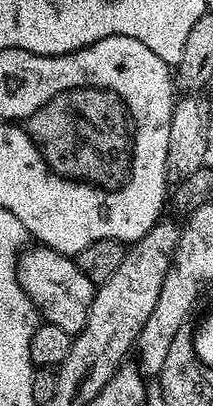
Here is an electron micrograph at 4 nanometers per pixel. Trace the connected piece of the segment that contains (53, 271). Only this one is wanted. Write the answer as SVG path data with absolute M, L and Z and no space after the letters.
M32 244L19 255L17 275L25 295L29 295L46 324L61 327L61 331L72 335L85 327L97 285L81 272L68 254L53 251L47 245Z

